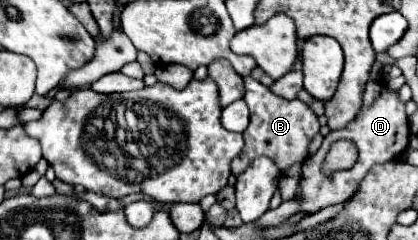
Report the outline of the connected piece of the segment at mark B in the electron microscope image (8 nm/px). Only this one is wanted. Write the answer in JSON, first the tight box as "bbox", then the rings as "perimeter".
{"bbox":[231,77,321,175],"perimeter":[[[245,77],[243,101],[247,103],[247,107],[251,111],[251,123],[243,133],[245,147],[243,147],[241,155],[235,157],[231,163],[233,175],[243,173],[249,167],[249,163],[253,163],[253,159],[257,159],[257,157],[273,159],[273,163],[277,165],[279,171],[287,171],[289,167],[303,163],[309,157],[309,143],[319,133],[319,127],[321,127],[319,119],[311,111],[311,107],[307,107],[299,99],[291,101],[291,99],[281,99],[279,95],[273,95],[273,91],[269,87],[255,81],[253,77]]]}

